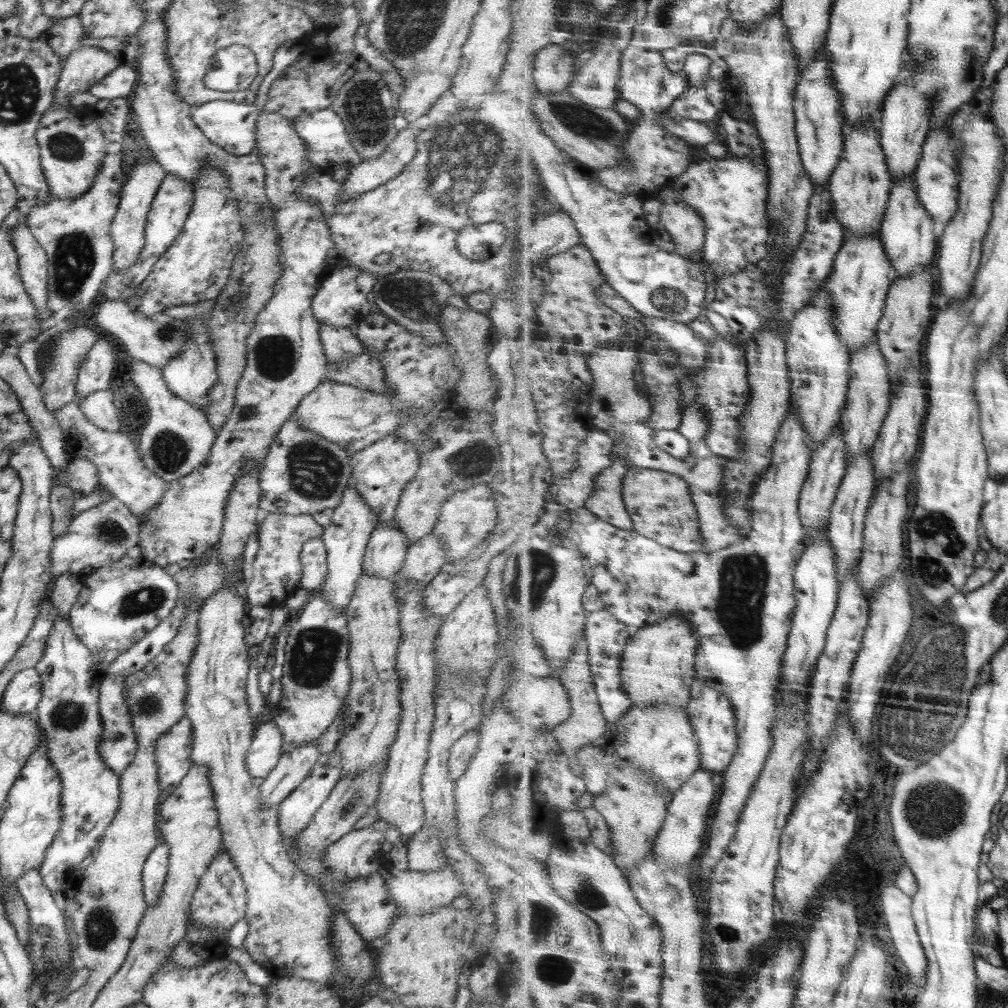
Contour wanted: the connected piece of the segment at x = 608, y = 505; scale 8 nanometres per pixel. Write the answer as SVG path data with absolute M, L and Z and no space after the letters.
M619 430L607 434L615 440L616 453L613 451L612 466L606 467L597 478L595 484L597 491L594 491L586 506L604 520L620 528L632 530L635 528L635 522L627 509L623 486L633 462L622 454L622 438Z

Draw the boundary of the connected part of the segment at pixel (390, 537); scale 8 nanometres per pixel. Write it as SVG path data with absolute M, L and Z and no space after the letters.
M395 520L378 523L370 535L364 553L363 572L368 576L386 579L392 574L397 574L410 544L412 542L409 542L409 538Z

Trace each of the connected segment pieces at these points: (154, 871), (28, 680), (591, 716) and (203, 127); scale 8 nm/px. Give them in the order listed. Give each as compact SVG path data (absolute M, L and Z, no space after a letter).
M159 838L159 843L148 855L143 871L143 893L146 905L154 905L161 895L162 887L167 879L167 866L169 863L169 850L165 840Z
M35 668L14 674L2 694L1 709L13 715L34 715L42 697L40 680Z
M588 640L578 643L576 655L570 659L570 663L566 665L564 671L556 674L558 678L565 684L566 688L570 690L570 697L573 698L572 707L574 707L574 714L566 721L556 726L551 731L562 745L565 753L570 758L570 768L576 776L584 777L584 765L580 763L579 750L584 748L587 744L596 742L600 737L608 732L609 722L606 720L602 710L602 703L598 697L596 682L594 682L594 675L592 673L592 664L590 663L590 645Z
M212 101L193 107L191 117L211 144L219 146L227 154L246 156L252 154L256 149L256 129L260 112L260 107L254 103Z

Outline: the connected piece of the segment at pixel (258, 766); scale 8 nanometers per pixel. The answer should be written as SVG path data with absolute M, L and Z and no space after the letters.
M264 719L256 726L246 754L246 767L253 778L266 778L272 772L283 754L281 744L282 733L272 720Z

